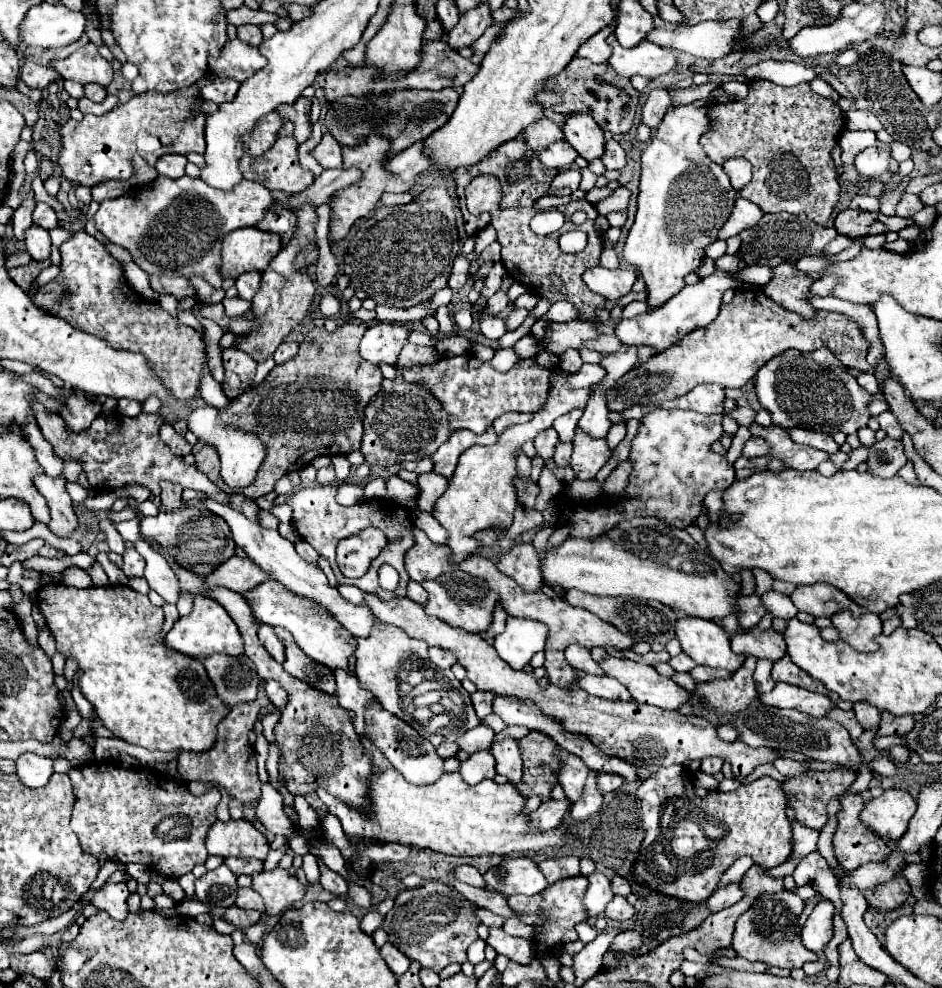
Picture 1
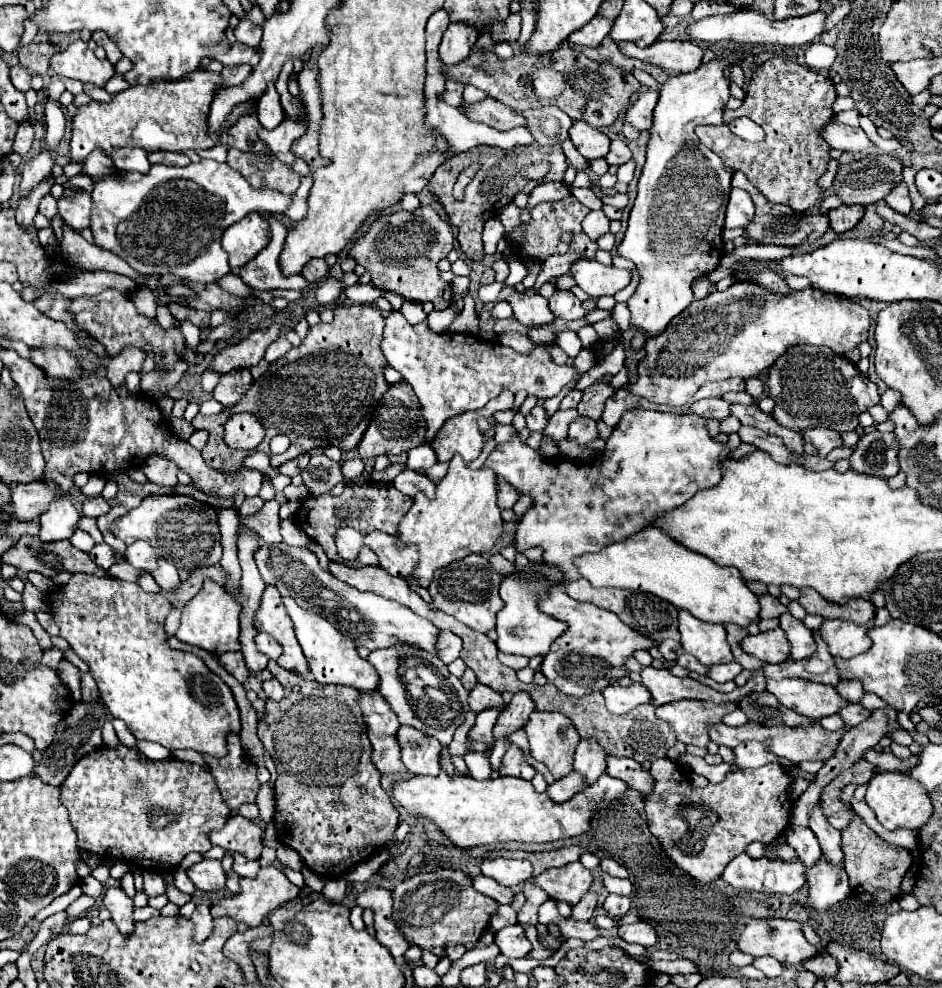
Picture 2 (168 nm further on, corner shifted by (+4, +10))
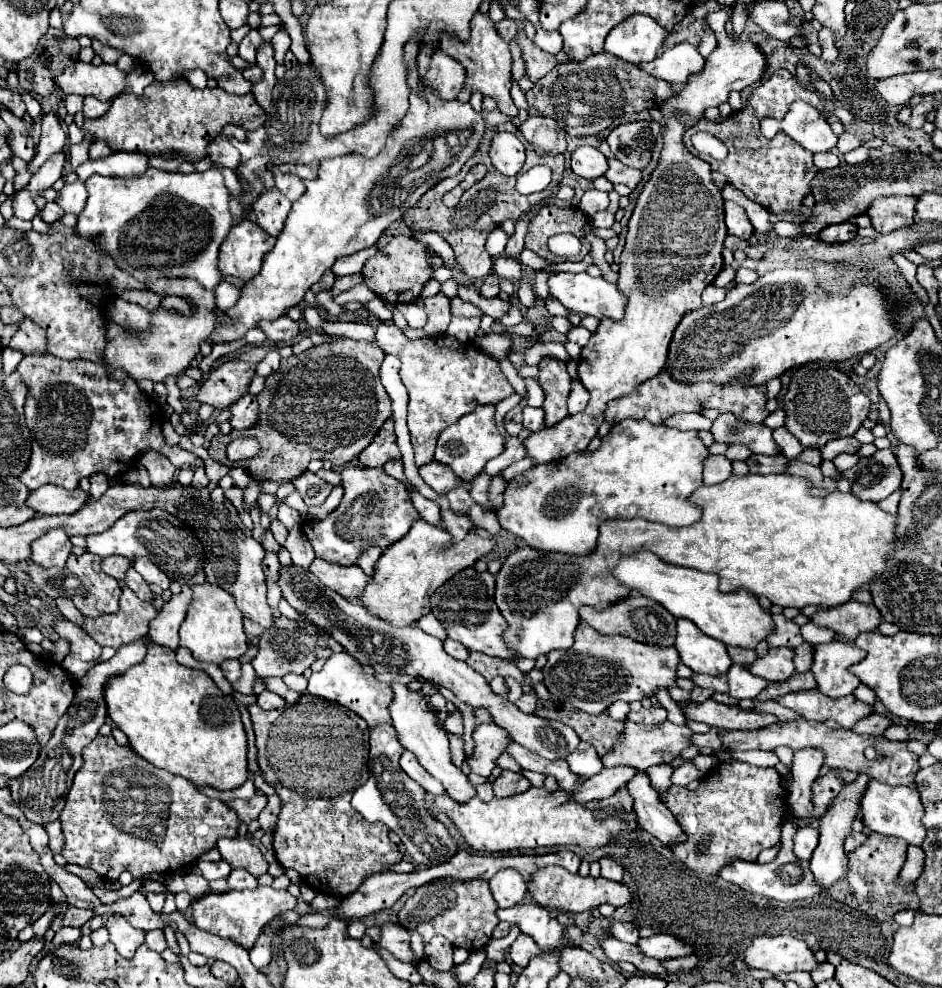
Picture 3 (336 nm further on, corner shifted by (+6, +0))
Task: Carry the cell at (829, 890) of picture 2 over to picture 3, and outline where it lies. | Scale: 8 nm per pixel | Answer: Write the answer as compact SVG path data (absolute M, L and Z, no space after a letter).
M858 775L856 781L848 783L842 787L842 791L832 799L828 811L818 819L818 831L820 831L820 841L818 841L818 847L814 849L812 853L812 859L810 859L810 869L816 877L816 883L822 887L822 891L826 893L826 889L836 883L840 877L844 877L846 873L846 865L848 865L848 857L842 849L844 845L844 839L848 837L848 833L852 831L852 821L856 819L856 815L860 813L860 801L862 801L862 795L866 791L866 785L868 785L868 777L866 775Z

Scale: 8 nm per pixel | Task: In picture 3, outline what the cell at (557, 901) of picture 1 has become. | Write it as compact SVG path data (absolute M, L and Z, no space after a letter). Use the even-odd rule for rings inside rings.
M546 867L540 869L532 875L532 879L528 881L528 893L532 895L534 901L546 901L546 905L542 903L542 907L550 909L556 907L560 911L570 911L570 913L580 913L586 909L594 909L602 903L610 903L614 907L622 907L628 905L632 901L632 893L628 891L628 887L624 883L616 883L616 881L608 881L608 879L594 879L594 877L580 877L578 873L570 873L564 871L562 867ZM550 901L556 901L554 905Z

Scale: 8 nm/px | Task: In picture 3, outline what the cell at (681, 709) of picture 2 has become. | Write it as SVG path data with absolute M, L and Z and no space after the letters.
M626 721L616 745L612 747L612 751L608 751L608 755L602 757L602 763L604 763L604 767L628 765L638 771L646 771L652 765L670 763L672 759L676 759L680 755L680 751L690 745L690 737L692 737L692 731L686 725L678 727L670 721L664 721L662 725L638 725L638 723Z

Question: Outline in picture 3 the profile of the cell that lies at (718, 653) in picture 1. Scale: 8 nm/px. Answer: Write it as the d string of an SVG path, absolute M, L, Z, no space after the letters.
M678 619L676 649L680 653L682 663L694 673L724 675L732 665L726 653L726 645L702 633L688 619Z

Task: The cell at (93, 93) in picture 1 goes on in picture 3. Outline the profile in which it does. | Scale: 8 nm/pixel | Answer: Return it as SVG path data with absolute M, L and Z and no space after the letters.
M84 97L84 109L82 109L82 113L84 113L88 119L96 119L96 117L104 115L108 109L110 109L110 103L102 103L102 101L98 101L98 99Z

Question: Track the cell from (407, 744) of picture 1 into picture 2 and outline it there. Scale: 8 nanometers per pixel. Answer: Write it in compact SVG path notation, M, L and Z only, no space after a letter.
M402 725L396 739L402 751L402 763L412 775L436 775L440 771L442 745L434 737Z

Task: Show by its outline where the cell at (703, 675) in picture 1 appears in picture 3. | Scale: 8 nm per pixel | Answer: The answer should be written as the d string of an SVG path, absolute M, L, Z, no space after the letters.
M732 665L728 671L728 687L728 695L736 699L754 699L764 687L768 687L768 681L750 675L750 671L740 665Z

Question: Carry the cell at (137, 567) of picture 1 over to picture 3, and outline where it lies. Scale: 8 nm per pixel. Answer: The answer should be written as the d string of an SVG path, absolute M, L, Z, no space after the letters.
M134 559L134 569L148 581L148 583L156 583L162 589L170 587L170 579L150 561L150 559Z

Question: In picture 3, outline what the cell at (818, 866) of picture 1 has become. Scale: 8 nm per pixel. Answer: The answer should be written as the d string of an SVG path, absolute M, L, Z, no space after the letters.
M814 825L800 827L794 837L794 853L798 855L798 859L808 861L812 857L812 851L816 849L816 843L818 843L818 829L814 829Z

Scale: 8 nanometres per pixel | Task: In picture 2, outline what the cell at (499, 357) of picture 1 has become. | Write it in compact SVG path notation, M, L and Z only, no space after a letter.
M532 327L526 335L530 341L550 341L550 345L554 343L554 337L556 337L548 327L538 327L538 329Z

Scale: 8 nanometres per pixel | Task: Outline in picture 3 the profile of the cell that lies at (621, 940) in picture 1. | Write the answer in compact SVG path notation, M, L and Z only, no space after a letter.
M652 935L648 939L640 939L638 947L644 955L656 957L660 961L688 957L694 953L694 945L684 939L678 939L676 935Z

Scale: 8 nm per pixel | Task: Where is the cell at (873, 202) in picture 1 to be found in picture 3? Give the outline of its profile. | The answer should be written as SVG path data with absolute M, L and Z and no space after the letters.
M778 221L774 223L773 230L781 237L794 238L801 233L802 228L793 222Z

